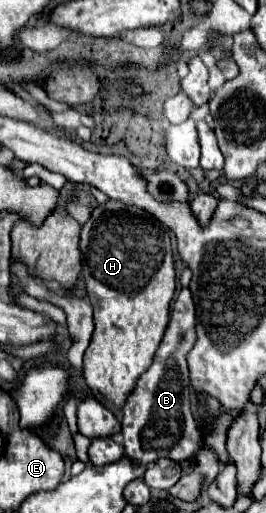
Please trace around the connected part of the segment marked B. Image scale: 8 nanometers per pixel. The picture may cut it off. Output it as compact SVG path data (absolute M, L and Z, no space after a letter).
M182 288L170 324L154 354L150 368L140 376L134 392L128 396L122 412L122 436L126 458L138 466L150 466L156 458L188 460L202 446L202 434L192 416L192 390L186 356L196 344L196 308L190 288Z

